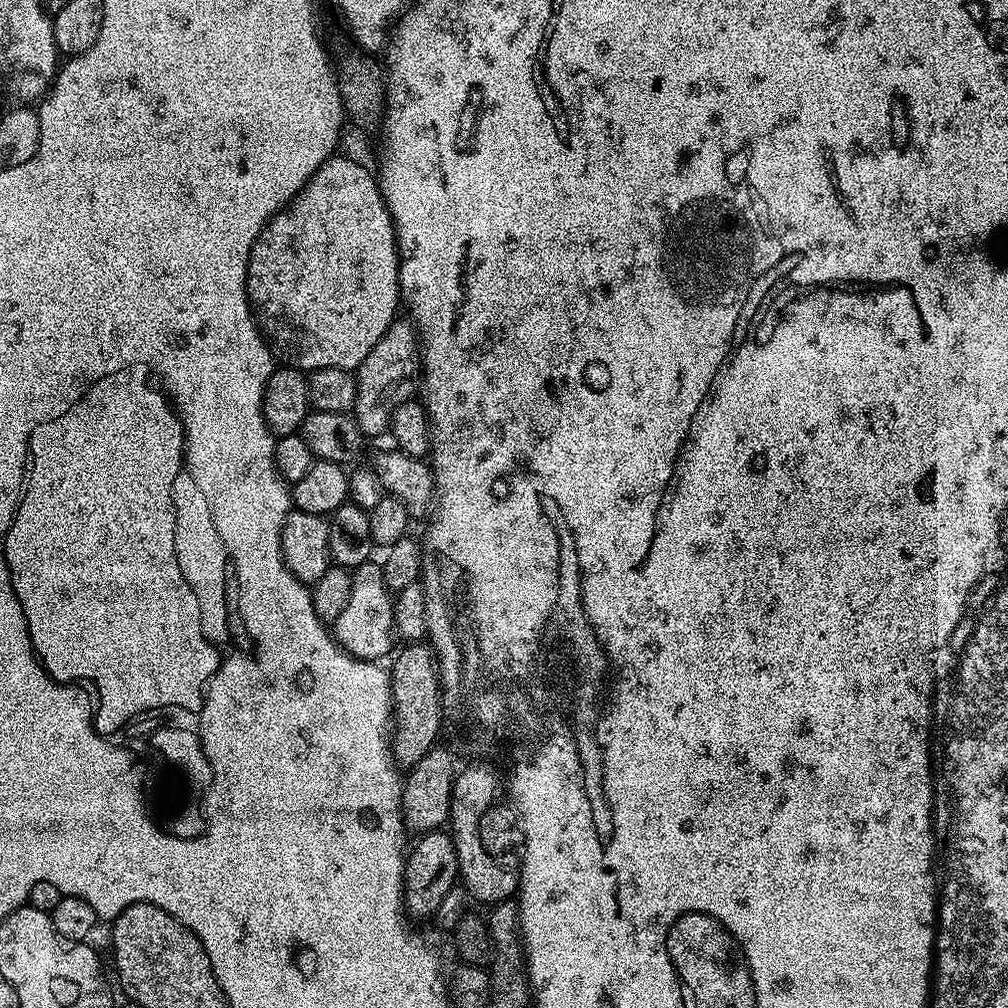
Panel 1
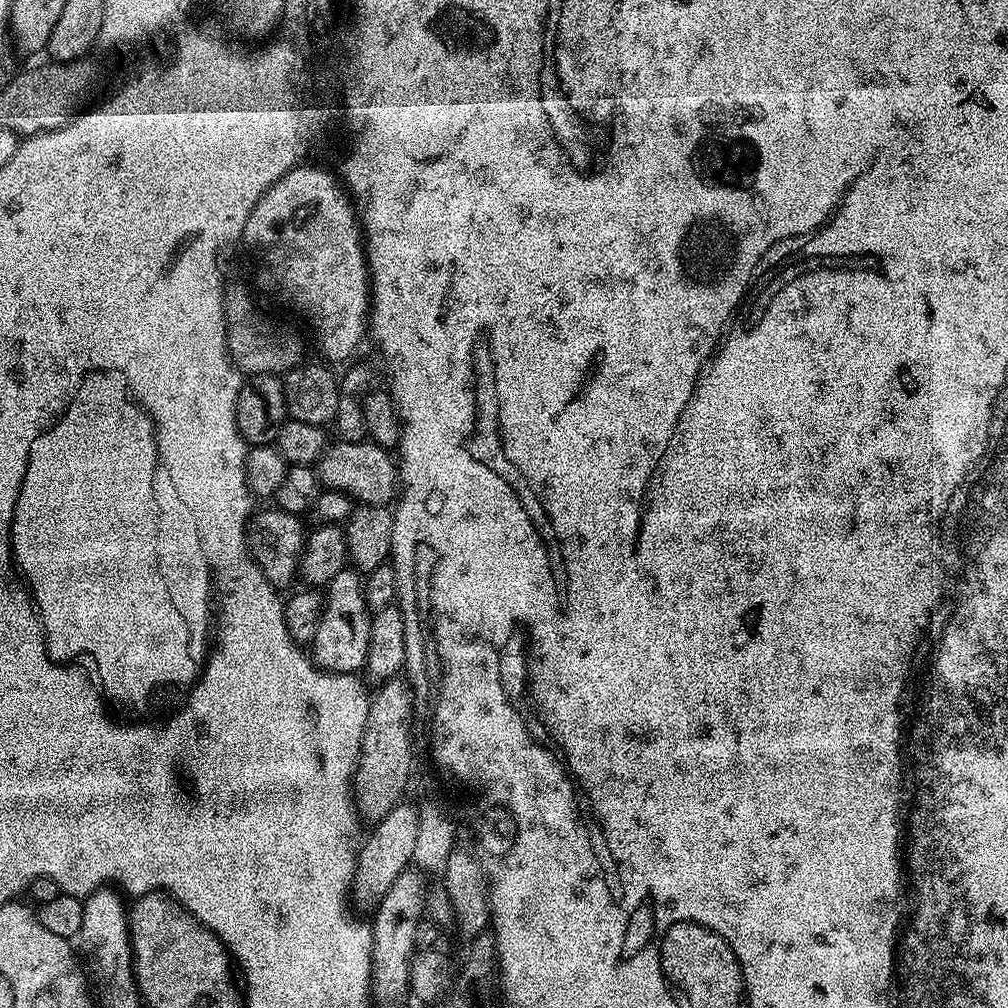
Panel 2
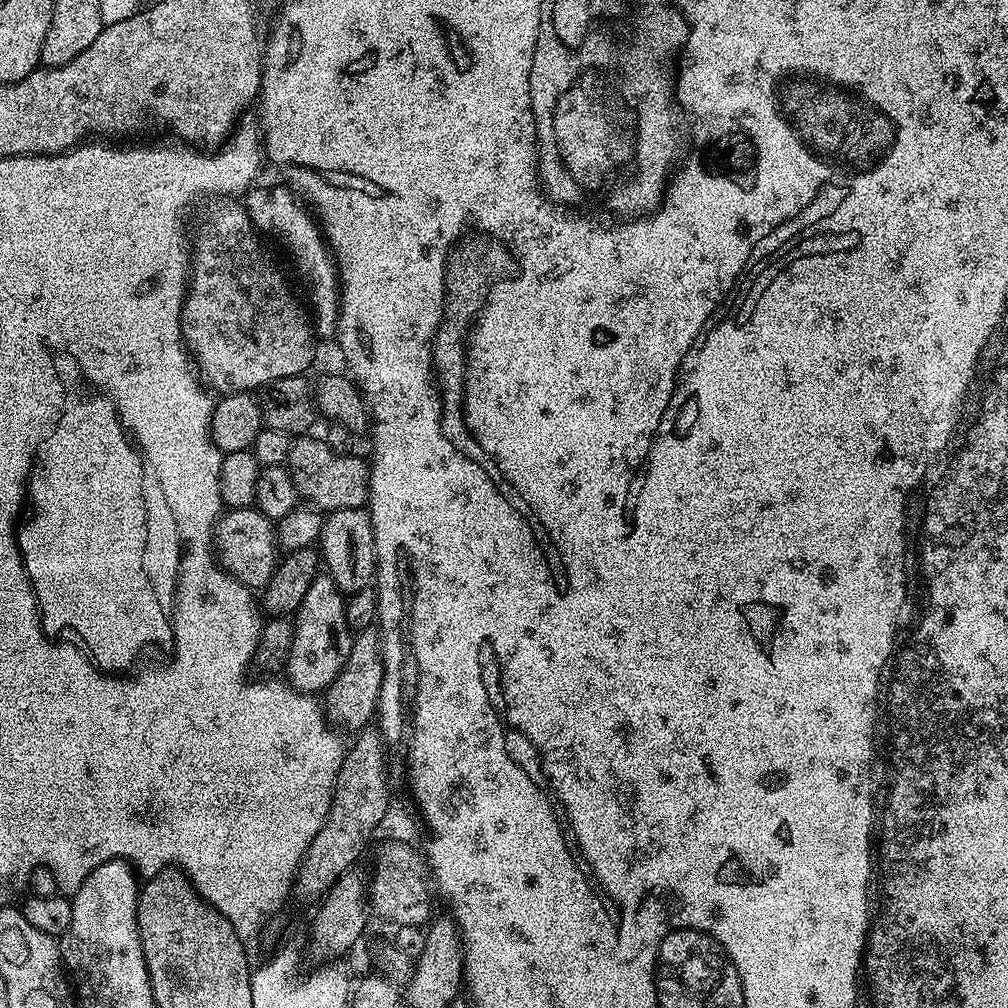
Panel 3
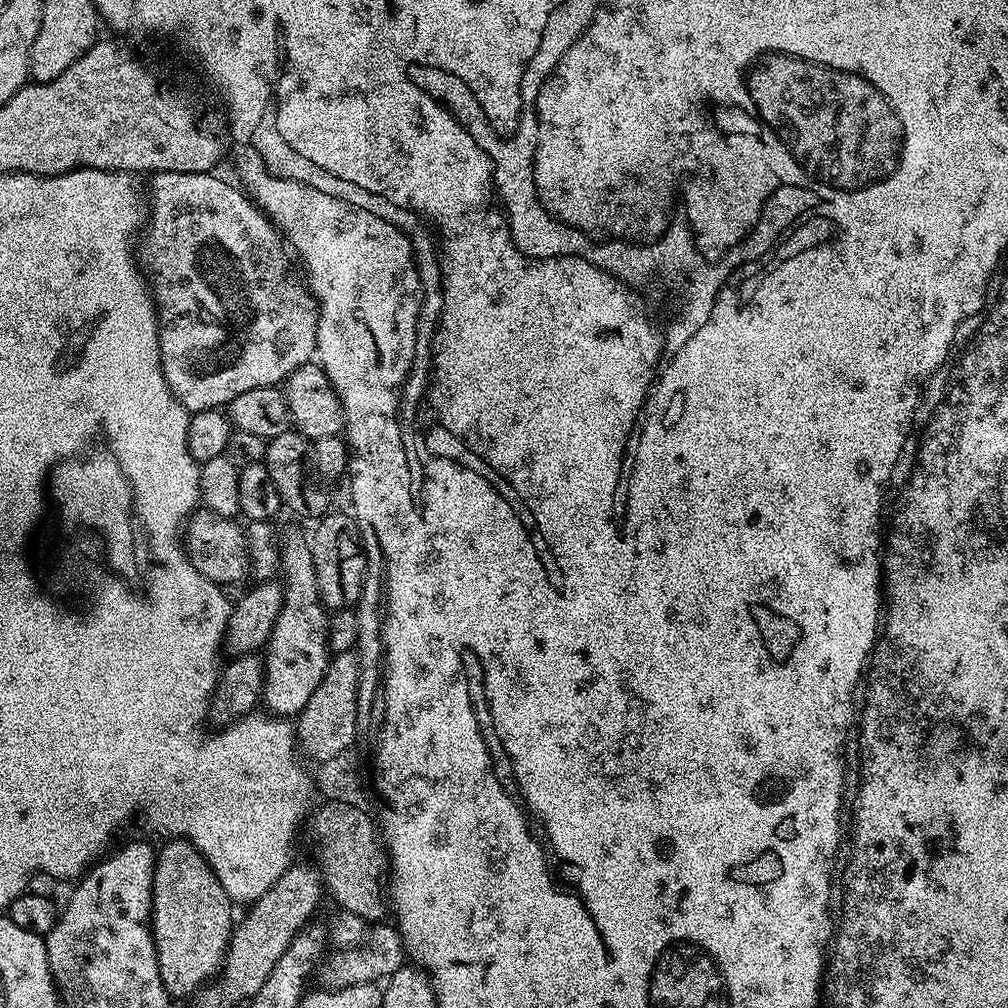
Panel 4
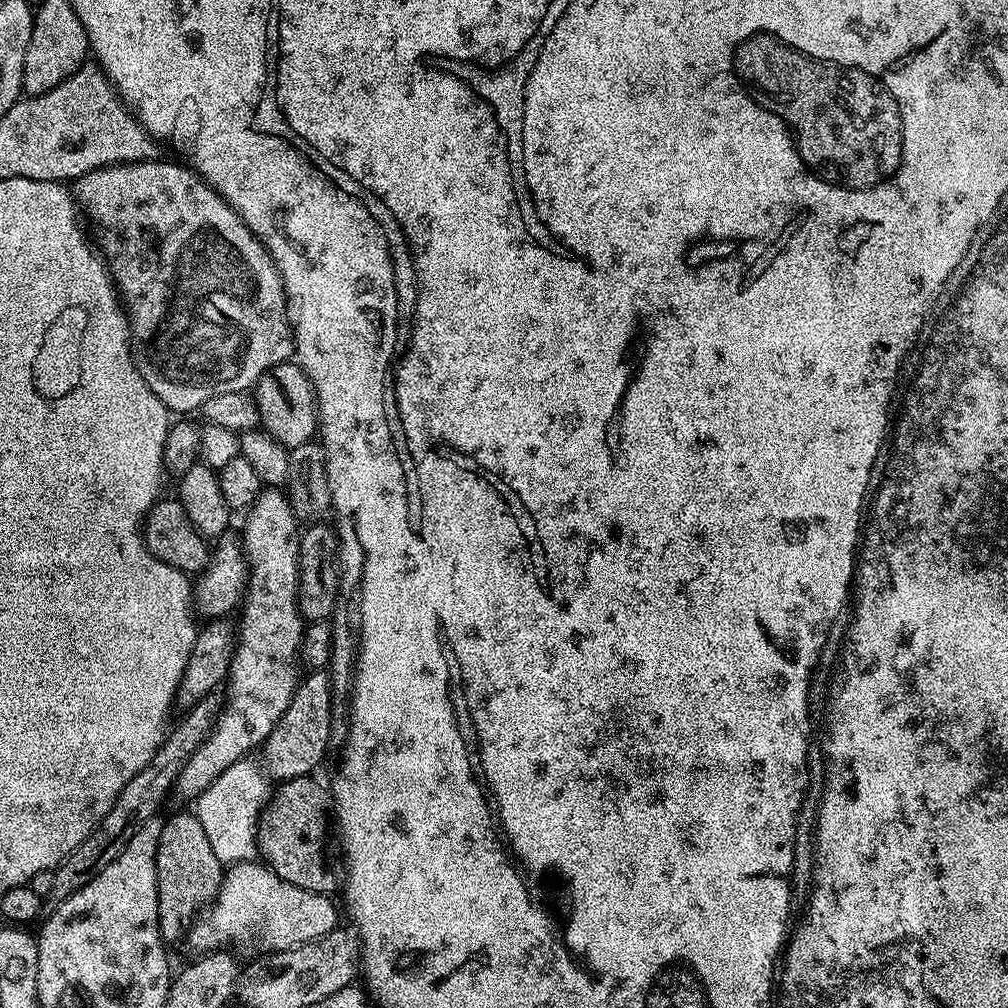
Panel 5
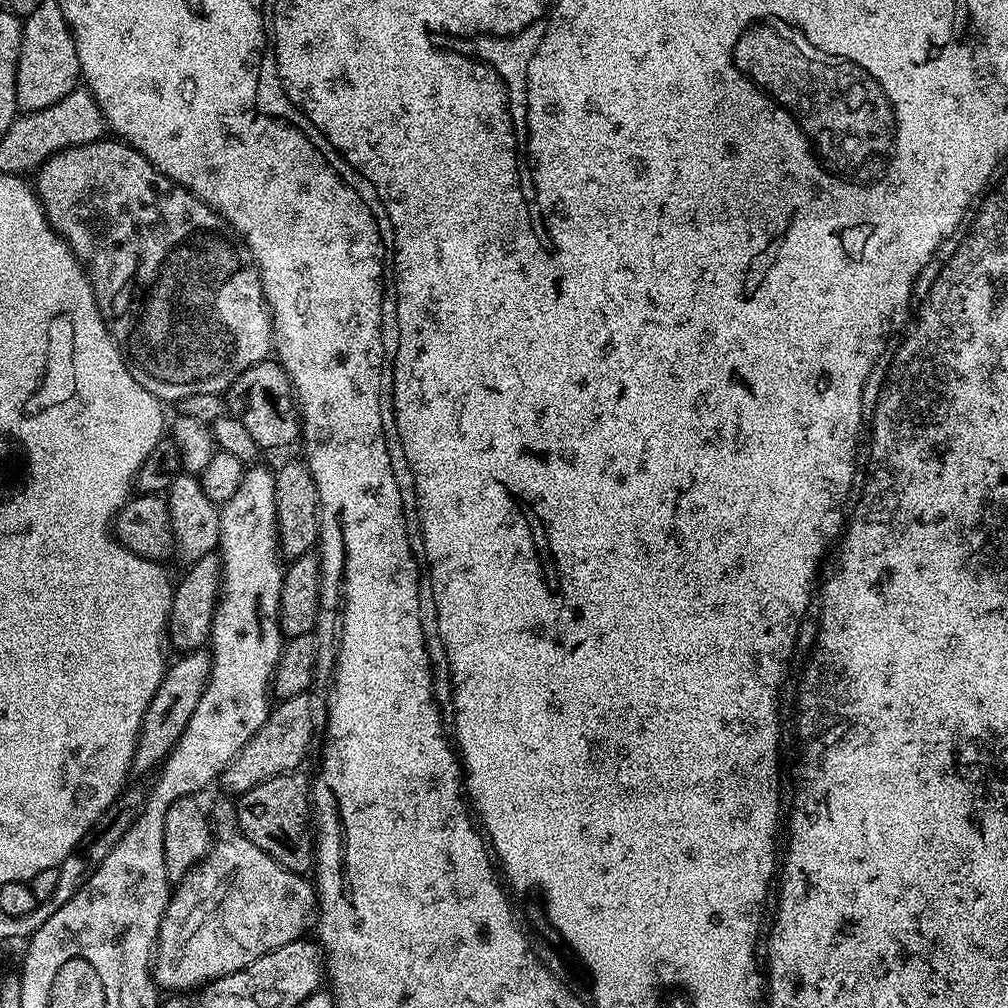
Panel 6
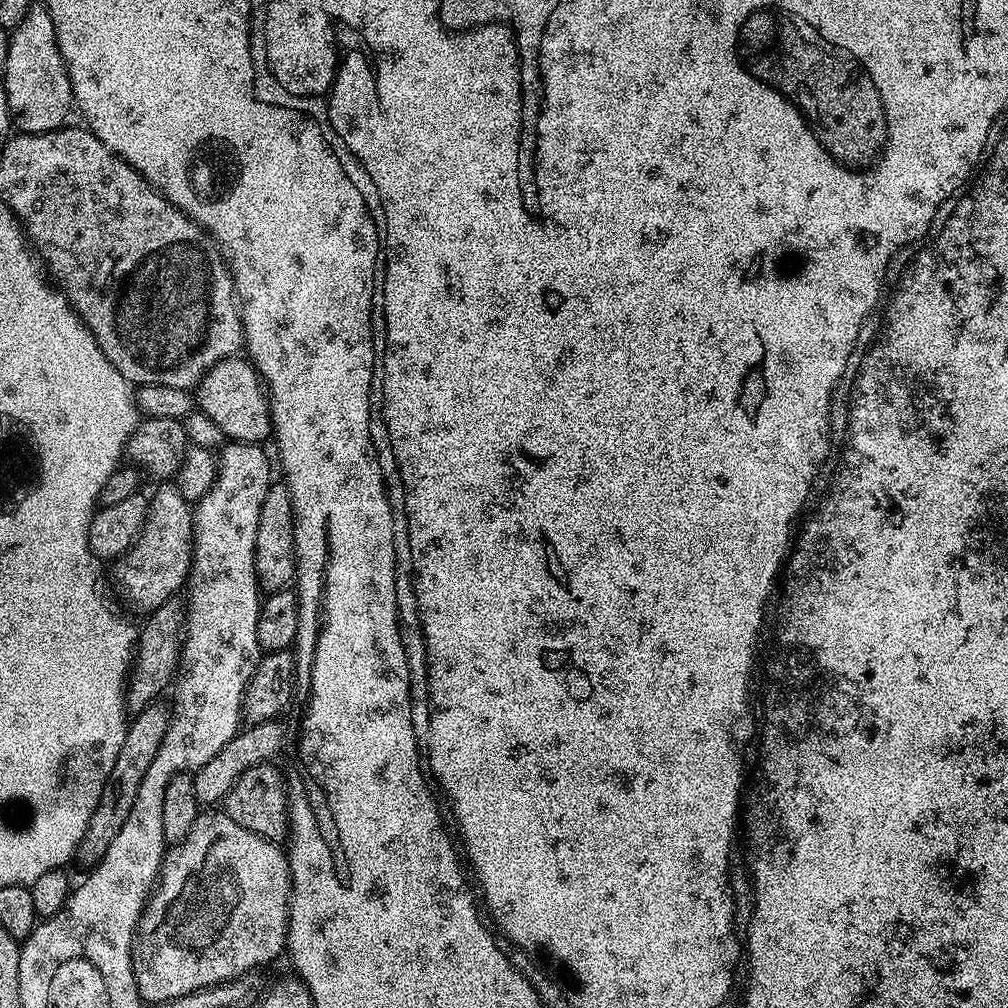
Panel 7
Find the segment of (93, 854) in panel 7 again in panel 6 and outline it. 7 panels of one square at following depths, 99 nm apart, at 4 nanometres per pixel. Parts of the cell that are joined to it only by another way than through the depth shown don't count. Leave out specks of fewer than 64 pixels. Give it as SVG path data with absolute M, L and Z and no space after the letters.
M207 647L196 648L192 652L183 653L167 665L158 690L154 690L154 698L146 706L146 714L140 723L140 733L136 739L136 749L132 755L133 773L144 776L163 765L172 747L182 738L186 730L186 722L190 722L190 714L194 714L194 706L198 706L198 698L202 698L204 687L212 674L212 657Z

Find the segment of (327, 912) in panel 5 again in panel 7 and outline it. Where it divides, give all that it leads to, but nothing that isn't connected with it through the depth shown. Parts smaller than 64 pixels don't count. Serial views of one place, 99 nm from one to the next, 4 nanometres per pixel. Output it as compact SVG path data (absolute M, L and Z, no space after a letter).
M208 810L196 817L194 826L188 837L181 844L171 845L164 853L164 865L160 867L160 878L152 894L148 898L148 904L140 915L140 921L136 927L136 939L132 942L132 969L136 985L140 991L141 1001L159 1006L162 1002L182 998L182 994L190 994L199 988L213 988L215 984L224 984L227 980L241 979L245 974L252 974L255 968L276 960L285 951L288 942L288 906L292 899L292 875L288 869L287 855L280 852L275 843L258 834L254 834L249 828L238 826L220 810Z

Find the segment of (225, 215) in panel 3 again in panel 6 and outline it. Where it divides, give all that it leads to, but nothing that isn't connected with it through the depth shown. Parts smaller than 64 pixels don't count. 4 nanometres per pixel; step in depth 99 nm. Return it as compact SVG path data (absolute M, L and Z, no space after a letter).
M101 138L90 144L56 152L46 163L40 165L34 176L34 187L44 213L52 223L52 229L68 243L68 249L83 266L88 281L92 283L98 310L114 338L116 349L122 354L128 372L142 387L150 390L150 394L154 394L161 402L169 402L168 400L179 402L190 394L227 393L233 382L247 368L269 359L274 348L272 314L264 297L264 287L260 284L260 269L256 267L251 250L212 207L198 199L190 190L183 188L181 184L174 183L166 174L159 172L138 150L134 150L119 139L108 139Z

